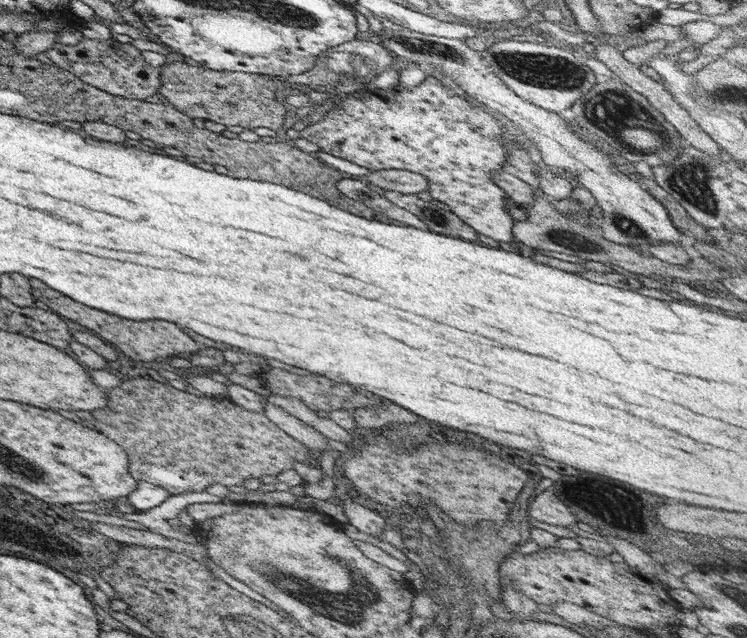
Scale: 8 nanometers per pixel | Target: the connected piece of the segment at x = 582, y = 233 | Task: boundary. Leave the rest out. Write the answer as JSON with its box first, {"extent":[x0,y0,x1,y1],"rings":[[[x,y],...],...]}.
{"extent":[502,162,730,286],"rings":[[[504,162],[502,170],[518,177],[521,181],[532,185],[536,189],[534,194],[534,202],[530,206],[526,207],[528,218],[524,222],[516,221],[512,228],[514,241],[520,241],[530,246],[533,249],[540,250],[552,250],[552,252],[562,252],[562,254],[572,254],[572,256],[578,256],[578,258],[584,258],[584,260],[594,260],[594,262],[611,263],[625,268],[635,274],[644,274],[644,276],[650,276],[662,284],[672,284],[676,282],[677,278],[686,280],[691,284],[705,283],[708,286],[712,281],[720,281],[723,277],[730,274],[730,270],[722,268],[721,271],[717,266],[712,265],[706,258],[704,258],[695,247],[685,245],[686,252],[690,256],[690,261],[686,265],[680,266],[680,264],[670,264],[664,262],[656,257],[649,257],[639,254],[638,251],[634,251],[627,245],[621,245],[603,237],[603,233],[598,229],[592,228],[592,226],[583,225],[578,221],[564,215],[563,212],[558,211],[552,204],[551,199],[544,194],[544,191],[539,188],[538,180],[532,173],[522,172],[508,162]]]}

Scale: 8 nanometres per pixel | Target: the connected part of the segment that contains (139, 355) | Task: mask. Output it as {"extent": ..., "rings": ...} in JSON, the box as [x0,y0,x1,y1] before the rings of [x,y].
{"extent":[29,278,202,362],"rings":[[[29,278],[31,293],[35,300],[46,304],[51,308],[52,312],[56,312],[59,316],[65,316],[72,322],[90,328],[95,334],[99,335],[103,341],[109,341],[118,351],[124,353],[127,357],[141,362],[165,362],[168,357],[180,357],[189,359],[192,353],[201,353],[202,346],[194,342],[186,332],[182,332],[176,324],[172,322],[164,322],[164,320],[144,320],[144,322],[134,322],[134,320],[124,320],[88,306],[82,306],[78,302],[74,302],[72,298],[60,294],[58,290],[48,288],[44,282]]]}

